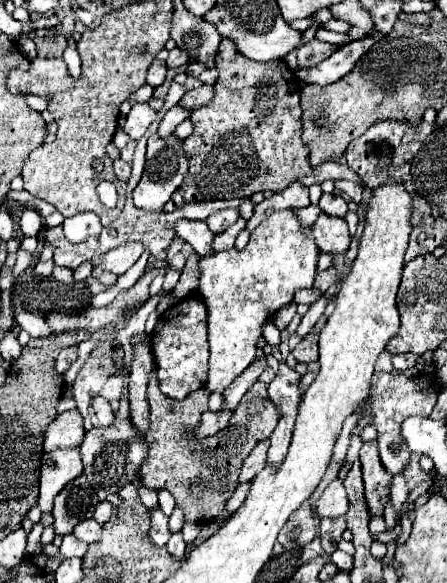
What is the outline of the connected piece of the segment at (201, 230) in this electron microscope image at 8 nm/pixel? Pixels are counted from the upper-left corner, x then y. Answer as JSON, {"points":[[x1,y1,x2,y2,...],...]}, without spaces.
{"points":[[180,220,178,226,174,226,174,230,178,232,178,236,184,242,188,242,194,248,194,252,198,256,204,258,204,256,214,254,214,248,212,248,214,234,206,226,206,222,200,222,200,220]]}

